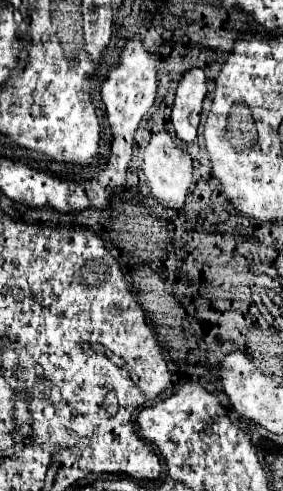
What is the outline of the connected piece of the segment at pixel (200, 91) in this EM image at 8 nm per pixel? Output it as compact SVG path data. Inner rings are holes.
M191 69L181 77L171 115L177 139L185 143L193 143L197 139L199 115L203 109L205 93L207 93L207 77L201 69Z

